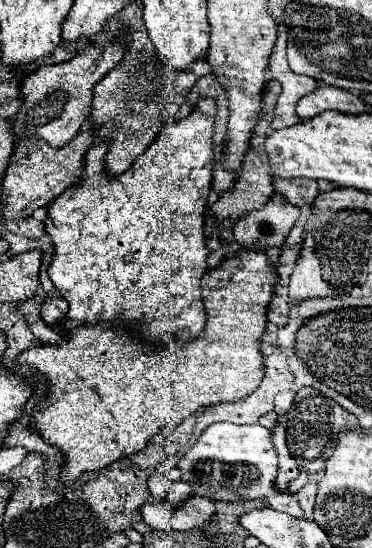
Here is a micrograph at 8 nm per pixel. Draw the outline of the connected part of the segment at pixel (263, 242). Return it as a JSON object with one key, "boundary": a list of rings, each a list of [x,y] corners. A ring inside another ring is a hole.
{"boundary":[[[273,195],[261,209],[249,211],[233,225],[235,241],[245,249],[281,247],[299,219],[299,209],[281,195]]]}

